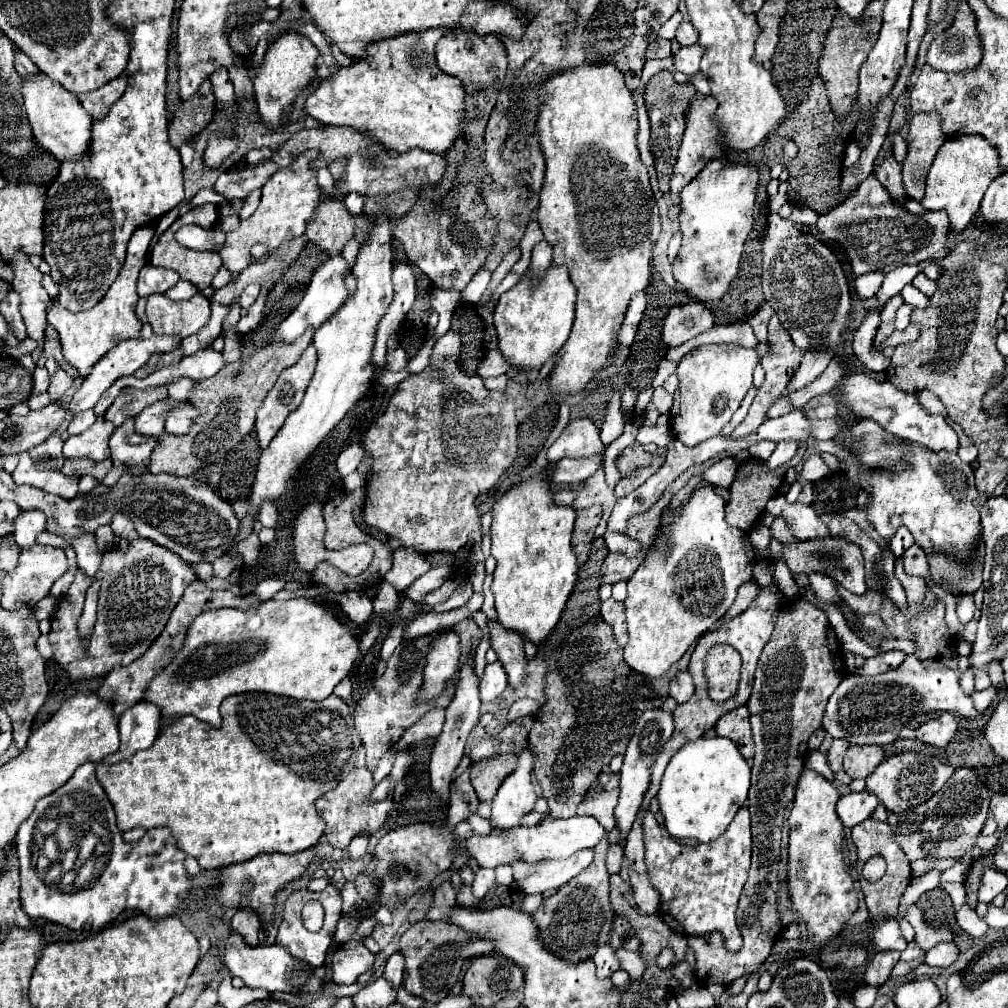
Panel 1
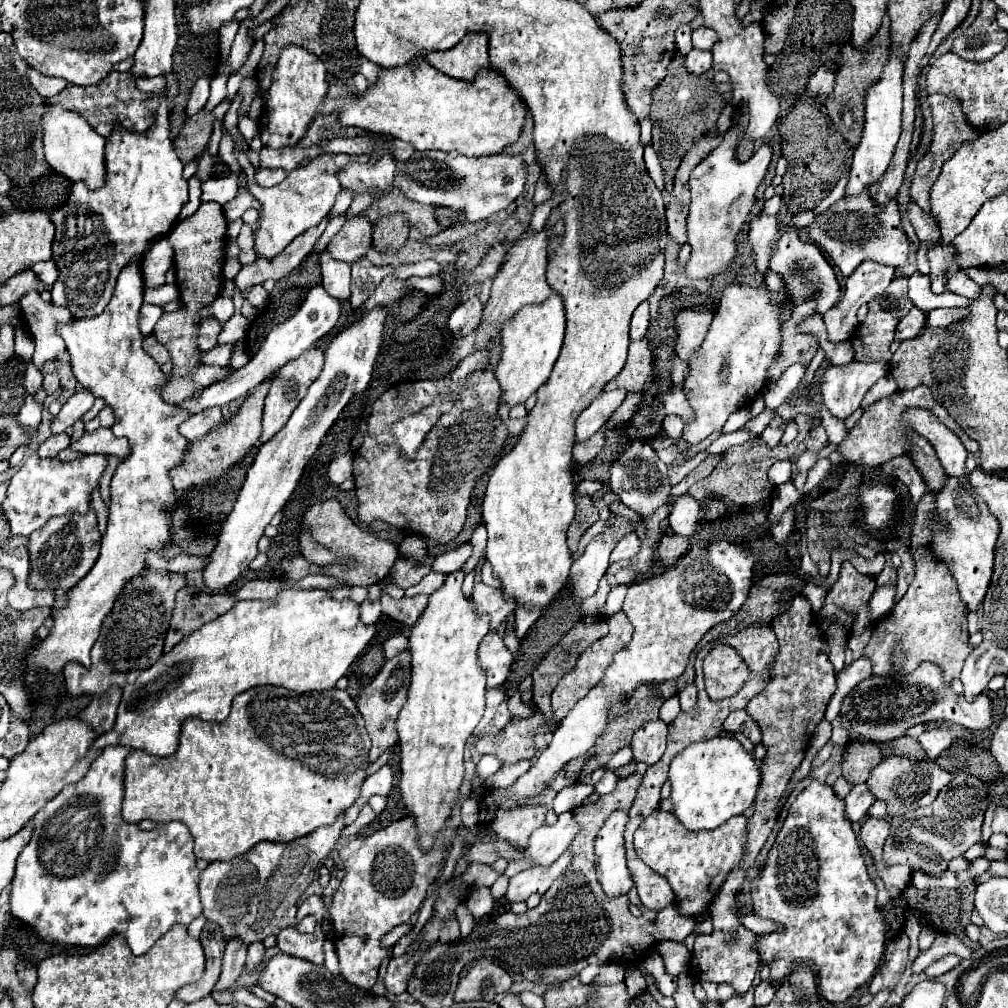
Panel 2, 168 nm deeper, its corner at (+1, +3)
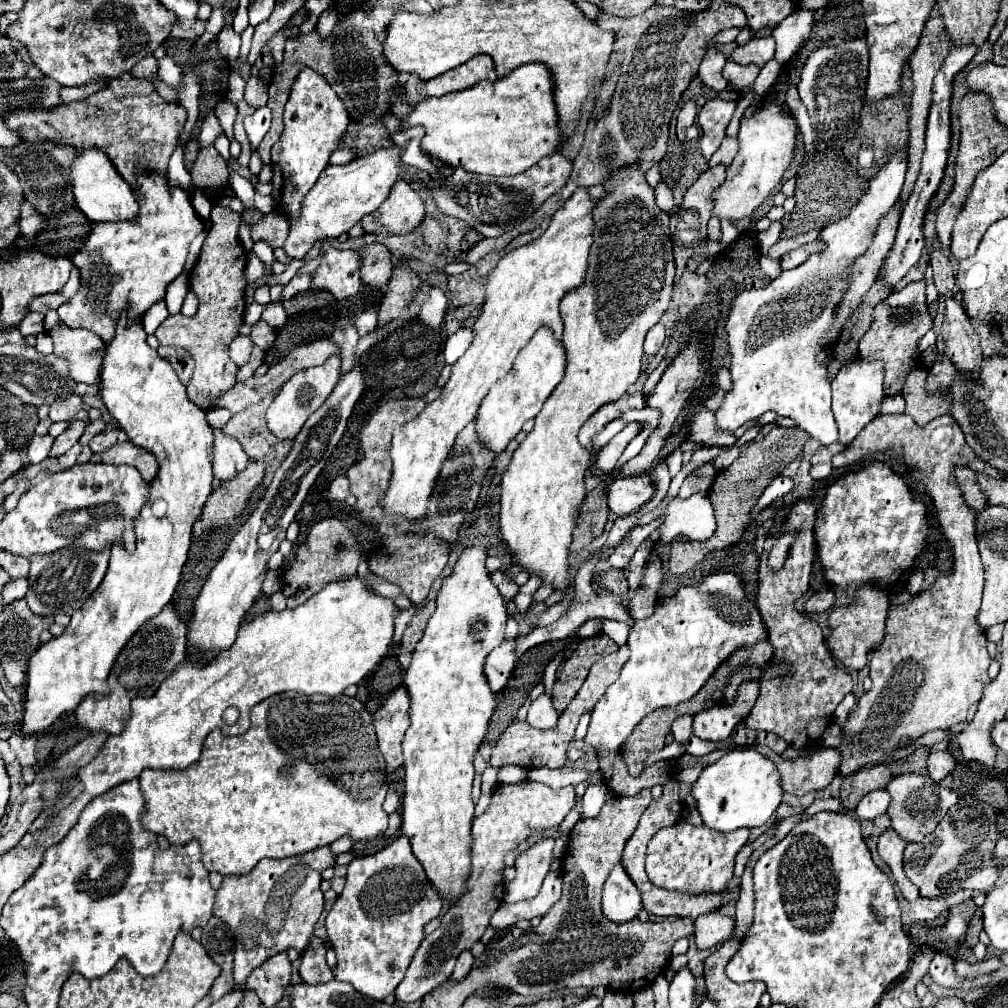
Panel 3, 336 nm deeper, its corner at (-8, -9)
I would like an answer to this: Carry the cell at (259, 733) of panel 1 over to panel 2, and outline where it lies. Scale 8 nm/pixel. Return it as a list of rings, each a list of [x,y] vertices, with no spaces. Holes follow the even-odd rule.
[[[256,686],[250,688],[242,694],[238,694],[232,702],[232,712],[230,716],[220,722],[204,722],[200,718],[188,718],[182,724],[182,734],[180,734],[180,746],[172,756],[164,758],[154,758],[146,752],[132,750],[126,758],[126,794],[124,794],[124,804],[122,804],[122,818],[126,822],[140,822],[140,820],[154,820],[154,822],[184,822],[192,836],[194,836],[194,854],[196,858],[204,858],[208,862],[214,860],[232,860],[244,852],[248,852],[252,846],[256,846],[262,840],[268,842],[292,842],[296,838],[302,838],[310,832],[314,832],[318,826],[334,824],[334,820],[344,814],[358,798],[360,798],[360,786],[366,780],[366,768],[370,766],[368,760],[370,752],[370,736],[364,728],[364,720],[356,708],[356,702],[348,696],[346,690],[326,690],[326,692],[294,692],[282,686]]]

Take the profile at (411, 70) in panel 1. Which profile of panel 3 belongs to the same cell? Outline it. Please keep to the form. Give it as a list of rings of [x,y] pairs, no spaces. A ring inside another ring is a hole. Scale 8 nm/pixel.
[[[525,64],[495,82],[481,80],[479,84],[475,84],[475,88],[451,92],[441,98],[427,98],[419,102],[413,108],[413,112],[401,120],[401,128],[423,126],[425,136],[421,140],[421,150],[433,158],[443,160],[453,168],[463,168],[467,172],[489,174],[489,176],[513,176],[535,166],[543,156],[557,152],[561,144],[551,90],[553,90],[553,82],[545,66]]]

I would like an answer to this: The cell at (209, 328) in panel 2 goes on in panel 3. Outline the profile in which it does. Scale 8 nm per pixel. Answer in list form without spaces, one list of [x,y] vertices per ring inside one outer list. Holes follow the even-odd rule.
[[[235,336],[229,344],[229,356],[231,360],[237,364],[237,366],[243,366],[247,360],[249,360],[249,354],[251,354],[251,348],[253,348],[253,342],[249,336]]]

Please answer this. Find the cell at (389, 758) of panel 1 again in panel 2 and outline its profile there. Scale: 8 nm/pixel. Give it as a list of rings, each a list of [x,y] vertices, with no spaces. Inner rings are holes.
[[[340,816],[334,824],[326,828],[316,828],[310,836],[302,836],[302,840],[292,840],[292,844],[256,844],[250,852],[230,860],[230,862],[212,862],[200,880],[200,896],[204,906],[204,916],[222,924],[226,936],[226,952],[222,962],[222,974],[214,990],[230,990],[236,986],[244,970],[246,960],[246,944],[256,940],[264,940],[270,934],[278,934],[284,928],[296,926],[296,910],[298,898],[312,884],[318,862],[326,858],[342,828],[344,816]],[[230,936],[238,936],[238,940],[230,940]],[[242,942],[244,944],[242,944]]]

